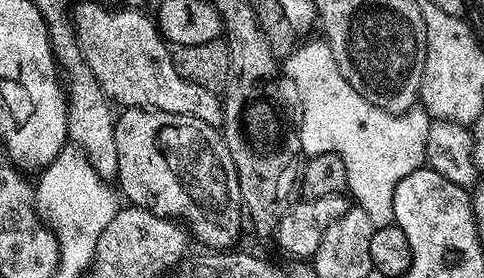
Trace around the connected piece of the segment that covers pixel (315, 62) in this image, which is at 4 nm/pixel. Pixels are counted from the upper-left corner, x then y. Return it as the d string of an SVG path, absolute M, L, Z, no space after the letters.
M325 39L310 40L307 44L299 43L291 56L285 57L284 76L290 80L302 80L302 128L300 136L305 147L310 150L321 147L333 150L342 155L344 166L348 170L348 188L352 193L358 192L357 203L372 218L375 228L383 228L394 223L394 191L400 178L408 178L412 170L426 164L426 138L432 123L432 118L426 109L415 106L400 116L386 113L379 106L372 105L356 92L341 76L336 59L332 56Z

